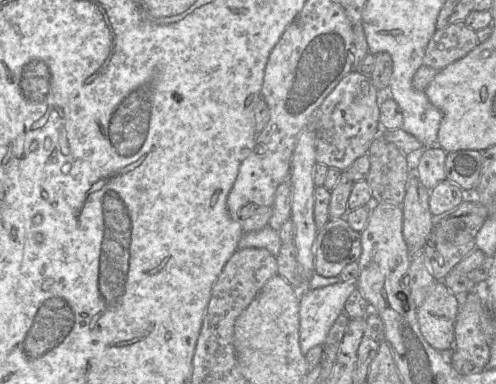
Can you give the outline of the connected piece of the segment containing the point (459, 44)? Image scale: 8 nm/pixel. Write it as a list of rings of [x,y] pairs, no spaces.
[[[465,20],[436,30],[430,39],[423,58],[423,65],[440,71],[462,59],[478,45],[477,32]]]

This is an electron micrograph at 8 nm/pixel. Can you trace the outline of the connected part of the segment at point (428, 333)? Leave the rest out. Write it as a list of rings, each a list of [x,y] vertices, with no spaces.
[[[435,281],[423,303],[417,308],[419,329],[424,339],[441,353],[454,347],[454,325],[461,305],[443,281]]]

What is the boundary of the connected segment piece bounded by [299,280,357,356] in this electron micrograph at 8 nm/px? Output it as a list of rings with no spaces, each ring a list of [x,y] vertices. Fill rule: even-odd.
[[[357,280],[317,289],[306,289],[299,297],[299,343],[302,354],[325,343],[327,335],[340,314],[346,300],[357,288]]]

